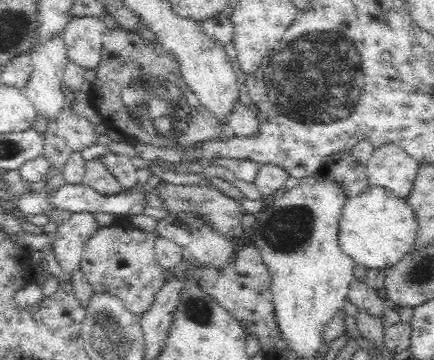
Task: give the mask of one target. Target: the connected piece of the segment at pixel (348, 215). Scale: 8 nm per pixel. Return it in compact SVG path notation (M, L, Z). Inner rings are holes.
M369 186L359 195L348 197L345 200L338 222L338 247L358 266L366 266L367 269L386 270L412 250L417 232L416 215L405 199L396 196L388 189Z

